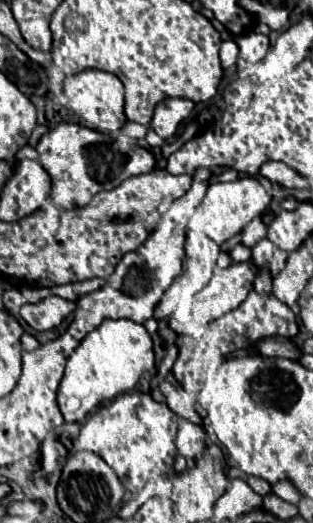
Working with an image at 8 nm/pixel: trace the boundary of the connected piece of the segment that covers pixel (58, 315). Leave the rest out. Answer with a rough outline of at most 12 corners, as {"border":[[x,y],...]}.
{"border":[[49,296],[19,314],[43,332],[59,326],[75,302]]}

